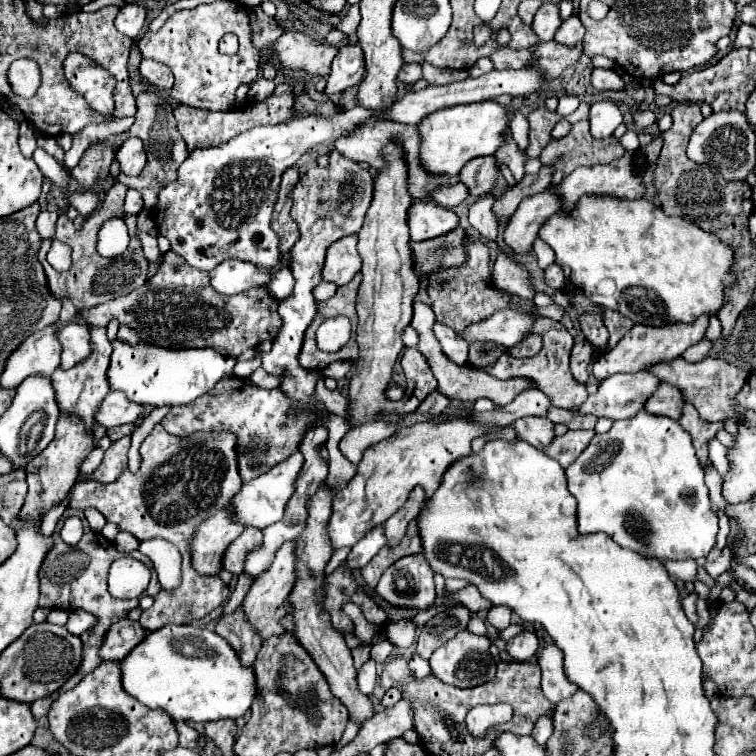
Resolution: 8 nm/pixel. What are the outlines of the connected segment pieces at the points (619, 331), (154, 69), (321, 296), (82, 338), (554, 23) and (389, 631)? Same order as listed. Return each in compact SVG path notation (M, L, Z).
M606 307L602 309L602 319L606 329L610 331L608 347L614 347L634 327L634 323L628 317L622 317L622 313L614 313L612 309L606 309Z
M142 59L140 75L148 83L152 83L152 85L156 85L160 89L170 89L174 85L174 75L170 73L170 69L166 65L158 63L158 61L152 61L152 59Z
M322 281L319 285L317 285L313 289L314 297L317 299L317 301L324 301L331 297L333 297L337 291L338 287L334 285L334 283L328 283L325 281Z
M76 321L66 323L56 331L56 337L62 345L62 355L60 355L60 367L62 369L70 369L70 365L74 365L74 363L78 363L90 355L88 325L80 325Z
M542 3L542 7L534 15L532 29L534 29L534 33L538 35L540 41L552 41L560 23L562 21L560 21L560 15L558 15L558 5Z
M410 619L398 621L398 623L388 623L386 625L386 637L392 641L396 647L410 647L416 637L416 625Z

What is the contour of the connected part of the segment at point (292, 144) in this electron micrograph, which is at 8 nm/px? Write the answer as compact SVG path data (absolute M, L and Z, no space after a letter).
M354 107L328 119L304 117L280 125L252 127L250 131L236 135L224 145L192 151L190 157L180 165L178 179L160 191L158 205L152 209L152 213L160 213L154 217L158 231L170 241L174 253L178 253L192 267L202 271L212 271L216 265L220 265L226 259L242 259L254 265L274 267L278 263L280 251L278 251L278 235L270 229L270 217L278 197L278 185L282 173L288 167L292 167L314 145L322 145L328 139L336 141L344 133L352 133L354 127L366 119L378 119L378 113Z

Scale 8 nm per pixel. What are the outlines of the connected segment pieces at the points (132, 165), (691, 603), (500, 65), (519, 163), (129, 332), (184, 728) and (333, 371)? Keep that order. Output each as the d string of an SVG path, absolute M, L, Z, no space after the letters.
M128 137L116 153L120 169L126 175L138 175L146 165L146 151L140 137Z
M692 593L692 595L688 595L688 597L682 599L682 603L684 603L684 611L686 611L686 617L688 617L692 623L698 623L696 601L698 601L698 595L696 595L696 593Z
M500 49L490 55L490 61L494 63L494 69L522 69L532 61L532 49L522 49L522 51L512 51L512 49Z
M506 129L506 139L504 145L498 147L498 151L494 153L496 161L502 165L508 165L508 169L512 171L514 179L520 181L524 177L524 153L518 149L516 141L512 139L512 133Z
M120 325L117 333L118 339L131 345L135 345L140 340L140 333L128 325Z
M178 721L178 723L176 723L176 729L178 729L178 735L180 735L180 741L178 741L180 747L200 749L200 745L198 745L198 733L196 733L192 727L188 727L186 723Z
M336 361L334 365L328 365L322 373L324 373L324 375L332 375L332 377L342 377L342 379L344 379L346 373L350 371L350 367L352 367L350 361L348 361L348 363L346 363L346 361Z

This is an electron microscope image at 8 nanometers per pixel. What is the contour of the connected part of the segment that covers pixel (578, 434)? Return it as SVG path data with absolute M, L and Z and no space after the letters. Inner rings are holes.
M568 431L562 437L554 437L548 447L544 447L544 453L556 459L564 469L570 467L578 455L588 447L590 439L594 437L594 431Z

